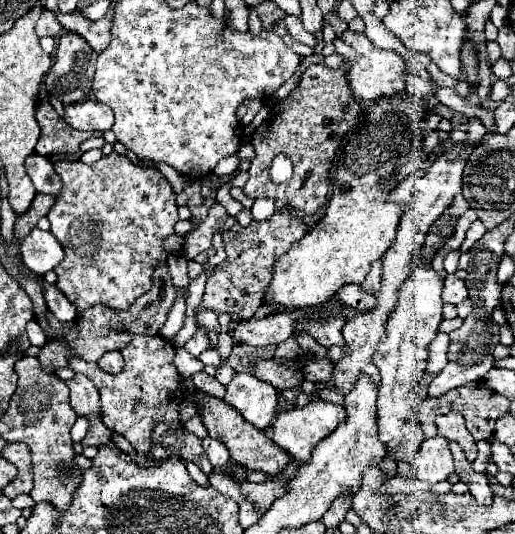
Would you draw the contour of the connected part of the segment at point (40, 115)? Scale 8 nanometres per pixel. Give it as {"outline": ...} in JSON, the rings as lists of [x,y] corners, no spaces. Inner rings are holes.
{"outline":[[[40,102],[36,106],[36,120],[42,128],[42,136],[36,144],[36,152],[40,156],[76,156],[80,144],[86,138],[100,136],[100,132],[82,132],[70,128],[50,106],[50,102]]]}

